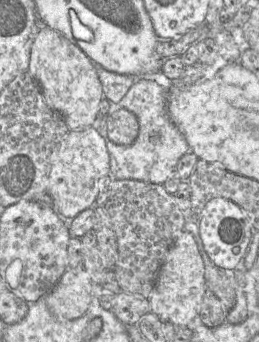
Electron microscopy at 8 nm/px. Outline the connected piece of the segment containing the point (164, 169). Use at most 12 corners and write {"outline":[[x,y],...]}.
{"outline":[[137,79],[119,105],[139,121],[129,146],[104,139],[113,180],[163,185],[190,151],[168,89]]}

